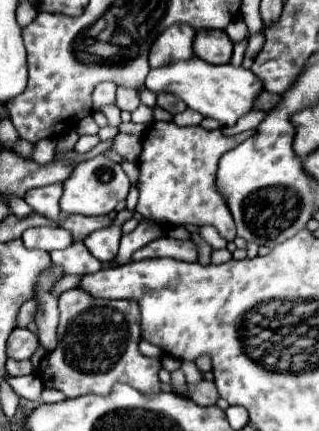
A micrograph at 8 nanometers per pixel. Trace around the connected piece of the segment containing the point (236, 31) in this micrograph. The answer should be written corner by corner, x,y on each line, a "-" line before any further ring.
241,17
233,19
233,21
229,23
229,27
226,27
225,33
229,35
229,39
231,39
233,43
239,43
239,41
243,41
243,39
247,39
247,37
249,37
247,27
245,27
245,23
243,23
243,19
241,19

